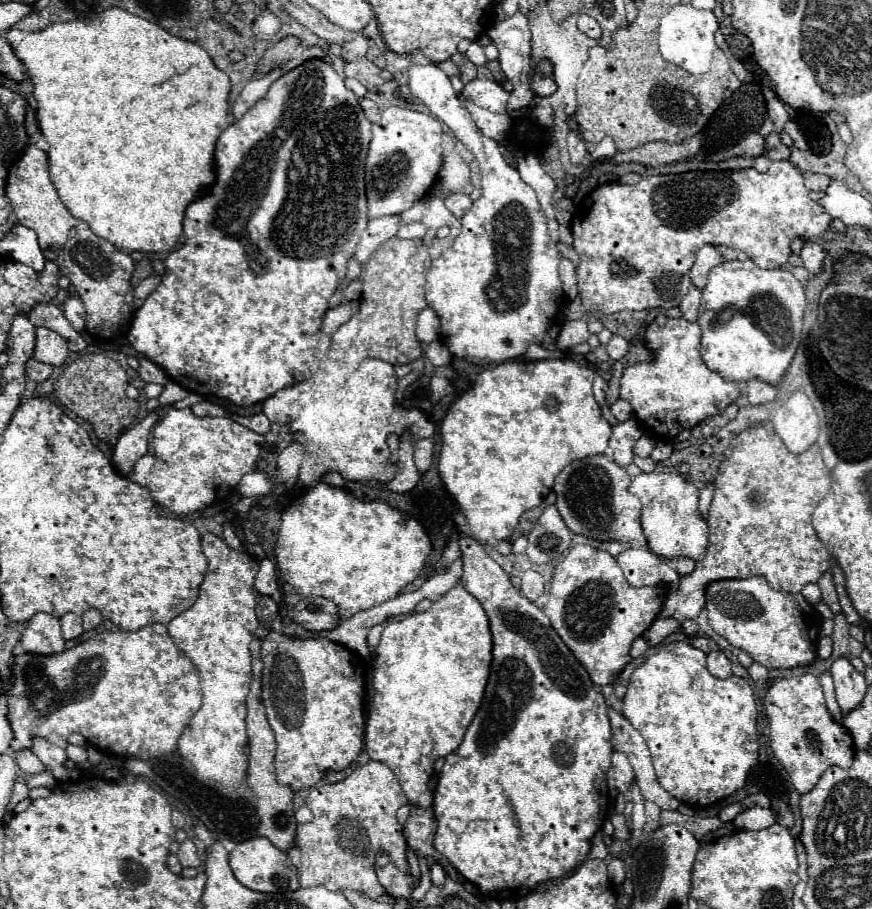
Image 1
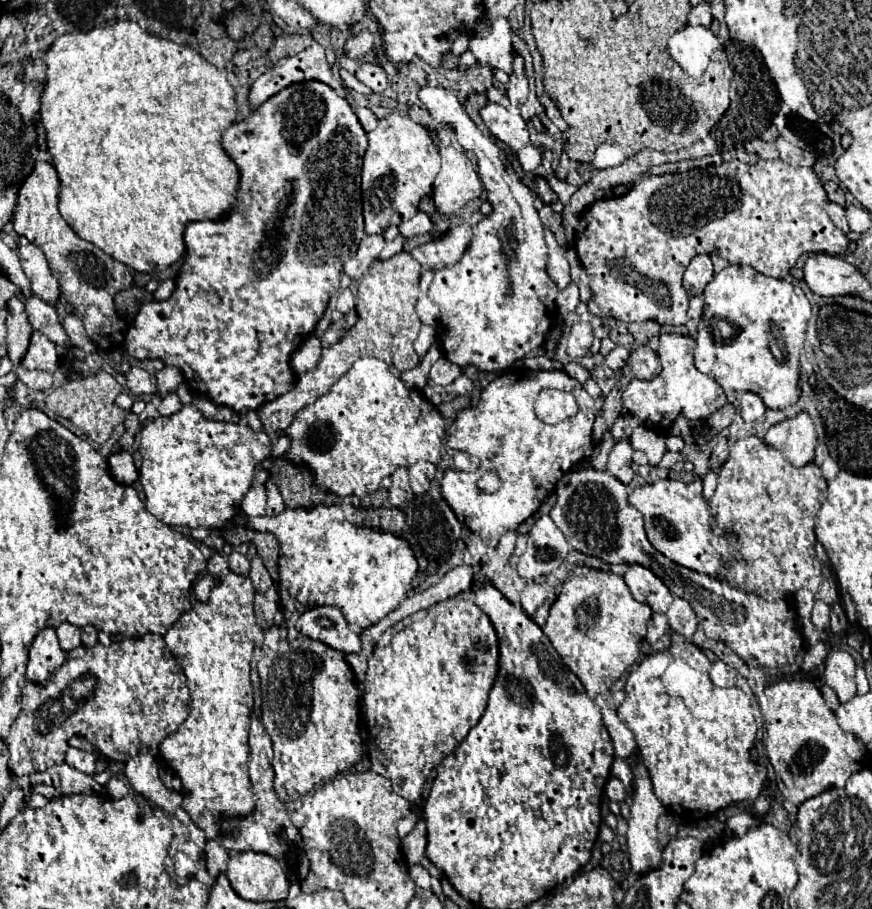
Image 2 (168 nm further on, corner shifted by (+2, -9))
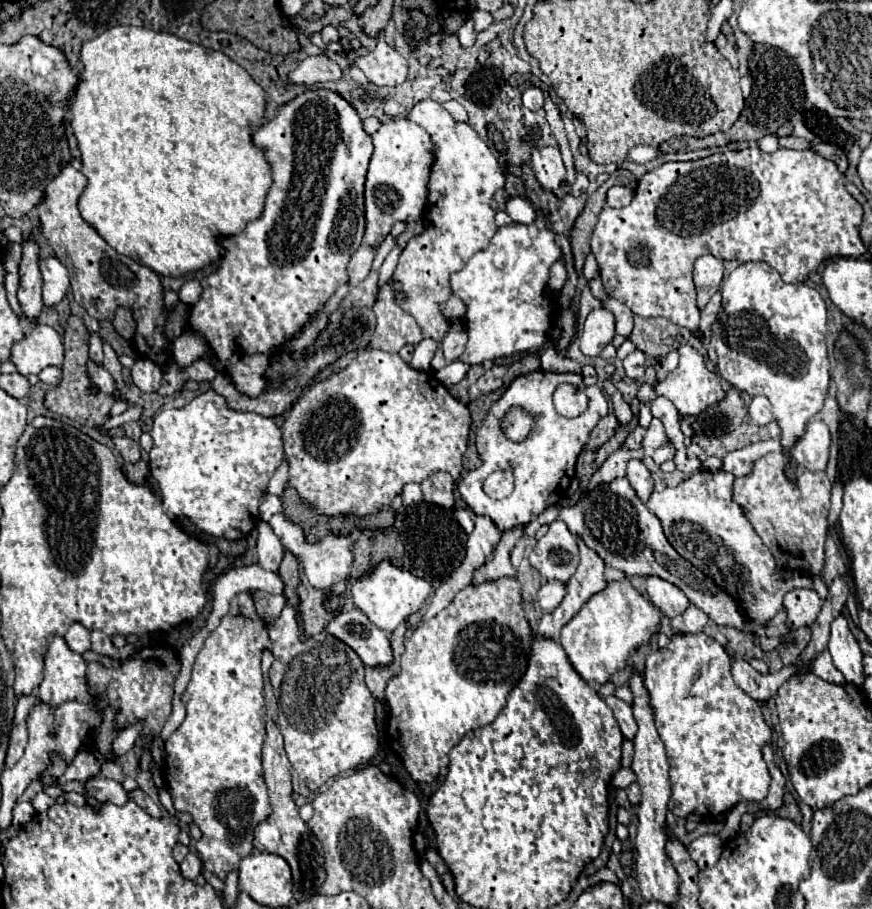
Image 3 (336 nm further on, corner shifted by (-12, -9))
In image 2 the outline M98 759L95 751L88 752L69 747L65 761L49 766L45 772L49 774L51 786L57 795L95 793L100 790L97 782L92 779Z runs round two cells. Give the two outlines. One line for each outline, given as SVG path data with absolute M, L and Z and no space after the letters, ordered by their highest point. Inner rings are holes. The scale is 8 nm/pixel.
M69 747L65 755L65 762L79 770L79 772L90 776L95 774L95 763L98 759L98 754L95 751L88 752L73 747Z
M65 761L49 766L45 772L49 774L51 786L57 795L89 794L100 790L92 776L79 772Z

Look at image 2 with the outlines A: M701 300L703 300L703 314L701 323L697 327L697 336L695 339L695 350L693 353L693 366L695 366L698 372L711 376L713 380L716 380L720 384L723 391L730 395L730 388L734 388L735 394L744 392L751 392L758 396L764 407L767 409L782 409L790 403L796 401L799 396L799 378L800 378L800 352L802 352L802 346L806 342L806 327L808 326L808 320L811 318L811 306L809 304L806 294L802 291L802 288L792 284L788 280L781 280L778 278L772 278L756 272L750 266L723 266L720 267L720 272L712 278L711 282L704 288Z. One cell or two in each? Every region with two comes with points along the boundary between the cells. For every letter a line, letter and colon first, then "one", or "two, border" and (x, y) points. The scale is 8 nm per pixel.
A: one

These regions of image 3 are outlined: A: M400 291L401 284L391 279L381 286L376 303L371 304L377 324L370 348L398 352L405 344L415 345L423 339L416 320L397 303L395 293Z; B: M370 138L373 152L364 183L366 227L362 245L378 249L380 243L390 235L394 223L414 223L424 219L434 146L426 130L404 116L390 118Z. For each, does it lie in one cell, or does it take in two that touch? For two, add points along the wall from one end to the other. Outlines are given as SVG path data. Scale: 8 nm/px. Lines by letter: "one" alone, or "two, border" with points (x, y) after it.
A: one
B: one

